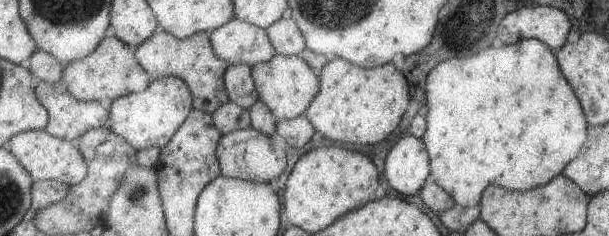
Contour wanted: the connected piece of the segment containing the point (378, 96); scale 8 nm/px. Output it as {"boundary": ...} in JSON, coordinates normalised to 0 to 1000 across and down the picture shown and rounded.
{"boundary":[[[552,242],[524,331],[524,407],[512,432],[502,492],[521,555],[550,610],[608,619],[637,593],[657,538],[677,424],[667,322],[644,267],[604,292]]]}

